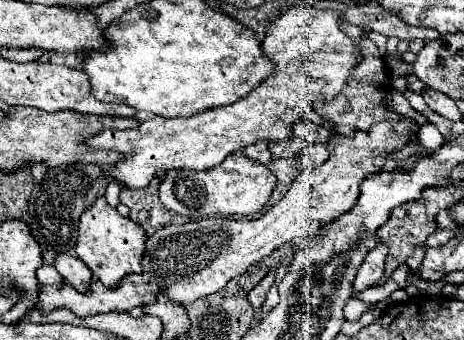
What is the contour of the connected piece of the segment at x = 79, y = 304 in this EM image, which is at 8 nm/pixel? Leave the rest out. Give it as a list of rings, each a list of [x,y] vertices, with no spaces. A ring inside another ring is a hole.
[[[400,117],[396,121],[396,125],[390,125],[390,121],[380,121],[376,123],[372,129],[368,131],[356,131],[352,137],[334,133],[330,137],[328,149],[330,149],[330,157],[328,161],[314,169],[314,171],[306,171],[300,173],[292,187],[288,189],[288,193],[262,217],[254,219],[254,221],[242,221],[242,219],[230,219],[230,217],[216,217],[216,219],[200,219],[200,221],[190,221],[184,225],[168,225],[162,227],[160,231],[156,231],[154,235],[148,237],[146,241],[146,251],[142,257],[142,273],[128,273],[126,277],[120,279],[118,287],[106,287],[102,285],[98,279],[90,281],[90,289],[88,293],[80,293],[76,289],[72,289],[72,285],[66,285],[66,281],[62,281],[62,285],[40,285],[40,293],[38,293],[38,303],[34,303],[32,311],[40,311],[40,313],[52,313],[54,309],[70,309],[76,317],[88,317],[88,315],[96,315],[96,313],[106,313],[106,311],[130,311],[132,307],[140,307],[140,305],[150,305],[156,303],[158,293],[164,293],[166,297],[170,297],[170,301],[180,303],[180,305],[188,305],[192,301],[198,301],[200,297],[212,295],[218,289],[222,289],[232,277],[242,275],[252,263],[260,261],[262,257],[268,257],[274,249],[292,243],[294,239],[306,239],[312,237],[320,231],[322,225],[332,223],[336,217],[340,217],[342,213],[350,211],[356,201],[358,201],[358,185],[360,181],[370,175],[370,173],[378,173],[382,171],[382,165],[386,163],[388,155],[392,155],[394,151],[400,151],[406,143],[412,141],[412,135],[418,133],[422,125],[410,117]]]

